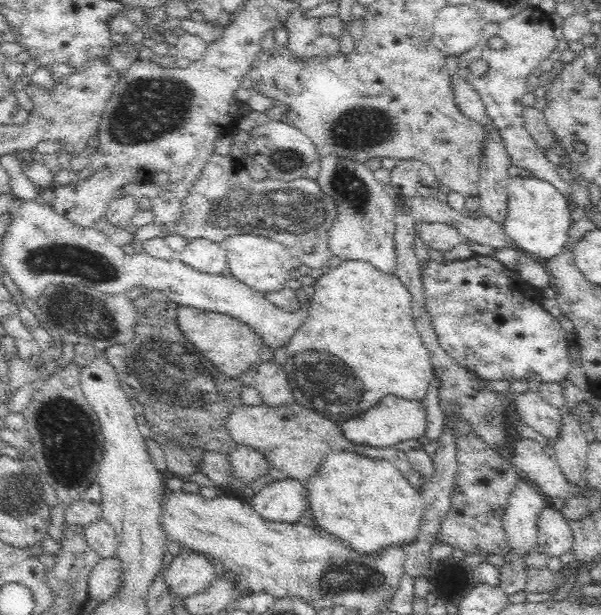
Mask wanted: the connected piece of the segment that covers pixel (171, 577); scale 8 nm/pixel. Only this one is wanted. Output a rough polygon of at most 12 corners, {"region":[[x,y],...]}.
{"region":[[181,550],[162,575],[181,598],[216,576],[211,560]]}

